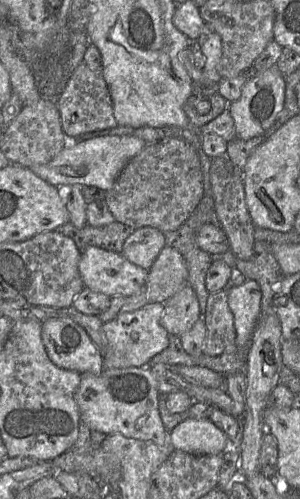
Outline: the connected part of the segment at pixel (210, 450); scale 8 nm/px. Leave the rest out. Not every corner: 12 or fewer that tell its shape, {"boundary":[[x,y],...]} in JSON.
{"boundary":[[187,418],[170,434],[175,450],[223,454],[231,442],[209,419]]}

